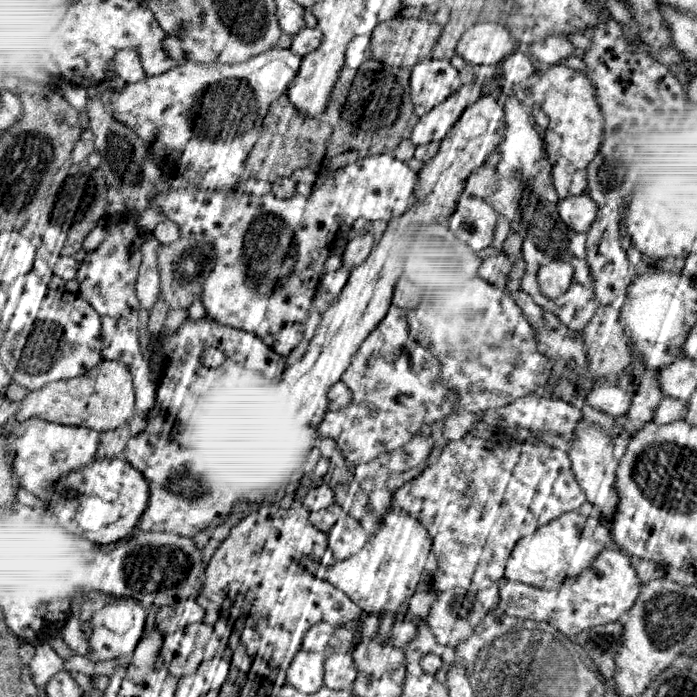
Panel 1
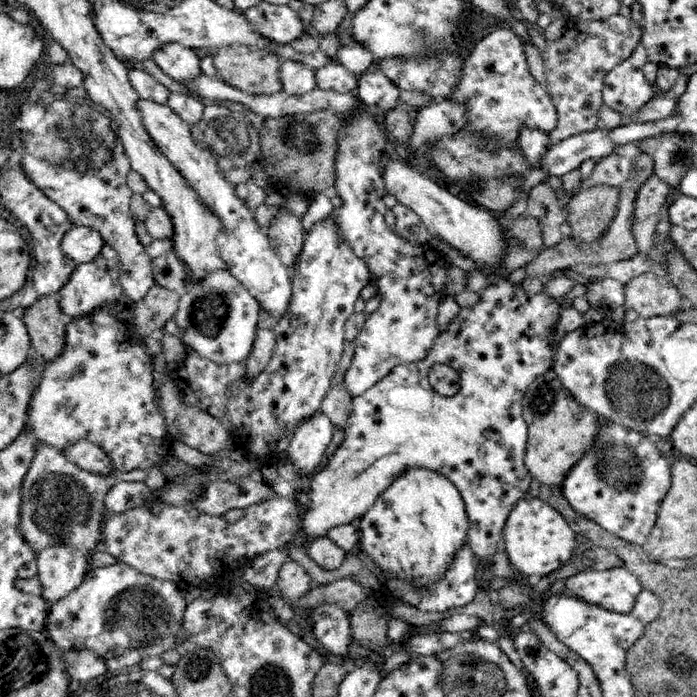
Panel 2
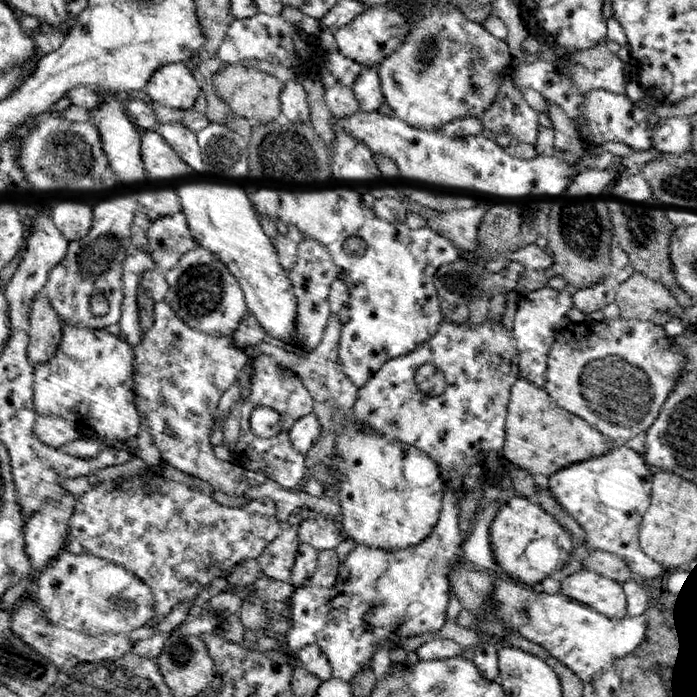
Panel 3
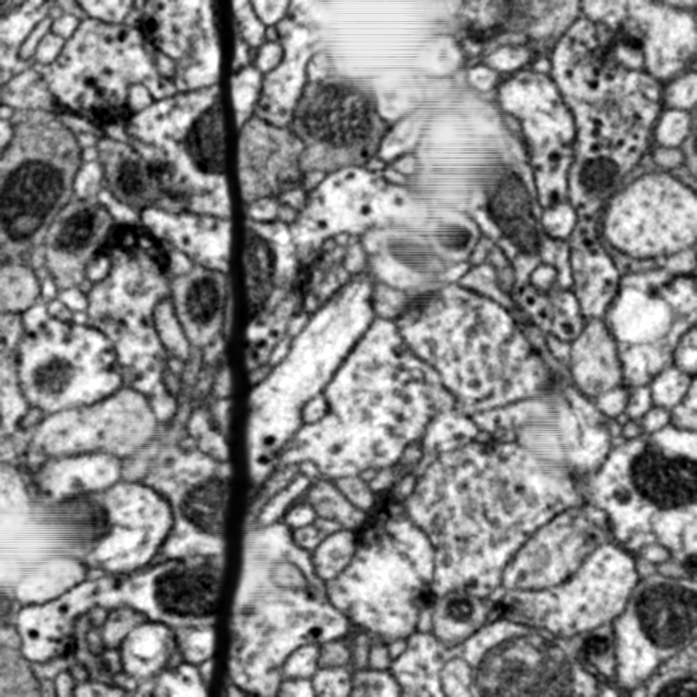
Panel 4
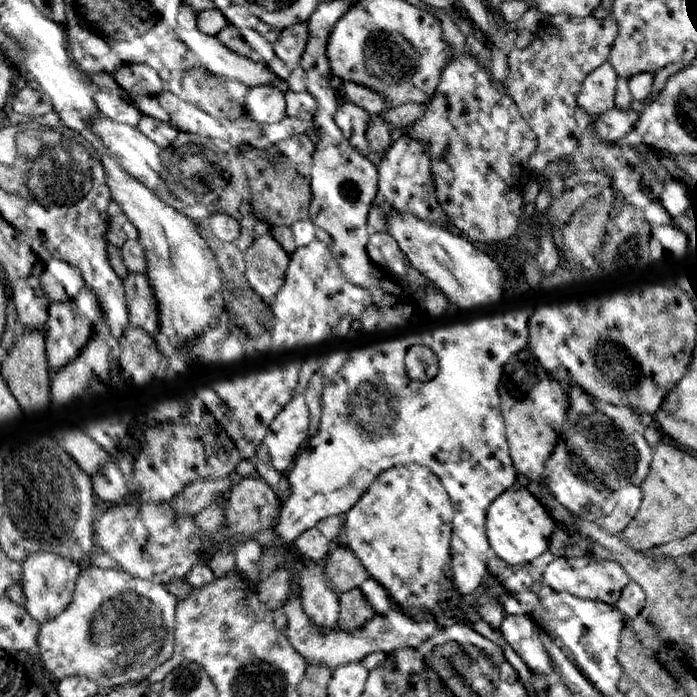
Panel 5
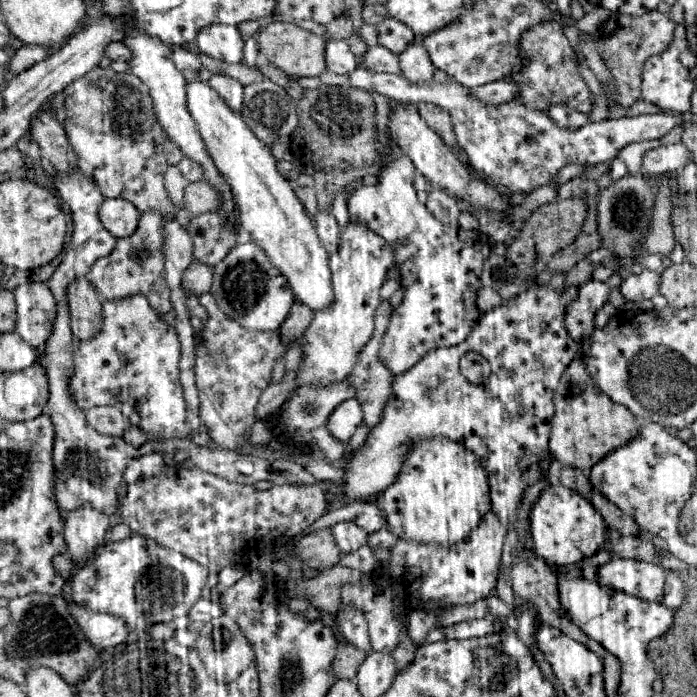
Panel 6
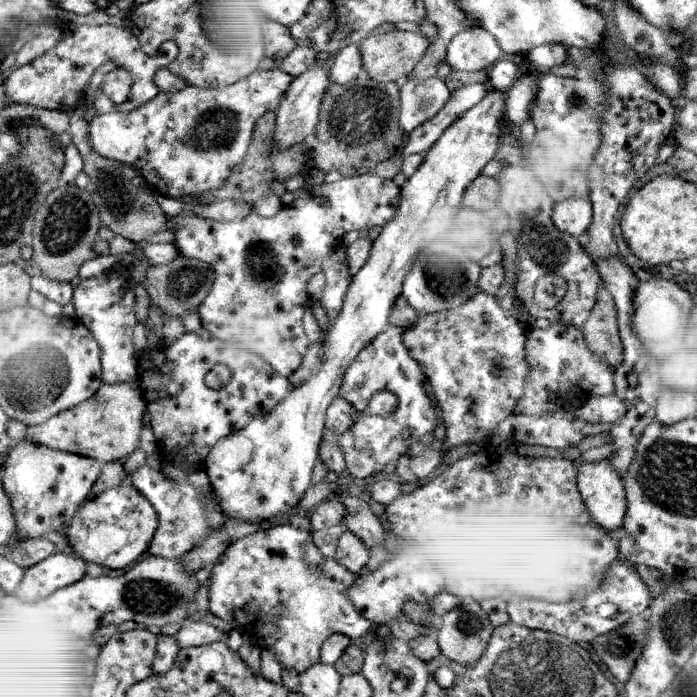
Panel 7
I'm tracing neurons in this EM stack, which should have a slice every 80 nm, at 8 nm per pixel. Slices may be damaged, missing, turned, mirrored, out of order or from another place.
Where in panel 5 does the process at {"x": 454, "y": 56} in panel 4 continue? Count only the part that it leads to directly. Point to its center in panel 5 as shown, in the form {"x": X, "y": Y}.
{"x": 141, "y": 79}

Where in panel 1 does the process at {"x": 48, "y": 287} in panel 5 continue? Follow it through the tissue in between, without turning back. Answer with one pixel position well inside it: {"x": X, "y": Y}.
{"x": 576, "y": 211}

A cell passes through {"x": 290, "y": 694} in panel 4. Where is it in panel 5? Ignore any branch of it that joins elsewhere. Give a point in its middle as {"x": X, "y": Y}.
{"x": 347, "y": 685}

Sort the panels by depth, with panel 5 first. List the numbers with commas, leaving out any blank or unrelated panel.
5, 2, 6, 3, 7, 1, 4

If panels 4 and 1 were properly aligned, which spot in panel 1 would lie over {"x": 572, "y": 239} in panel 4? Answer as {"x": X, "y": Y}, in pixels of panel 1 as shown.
{"x": 586, "y": 234}

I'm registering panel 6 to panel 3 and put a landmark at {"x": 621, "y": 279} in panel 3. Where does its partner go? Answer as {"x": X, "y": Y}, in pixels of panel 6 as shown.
{"x": 669, "y": 267}

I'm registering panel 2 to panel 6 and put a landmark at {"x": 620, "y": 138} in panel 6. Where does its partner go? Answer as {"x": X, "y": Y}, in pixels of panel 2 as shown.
{"x": 584, "y": 149}

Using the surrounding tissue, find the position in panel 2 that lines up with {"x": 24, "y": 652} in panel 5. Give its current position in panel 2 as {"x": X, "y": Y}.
{"x": 33, "y": 637}

